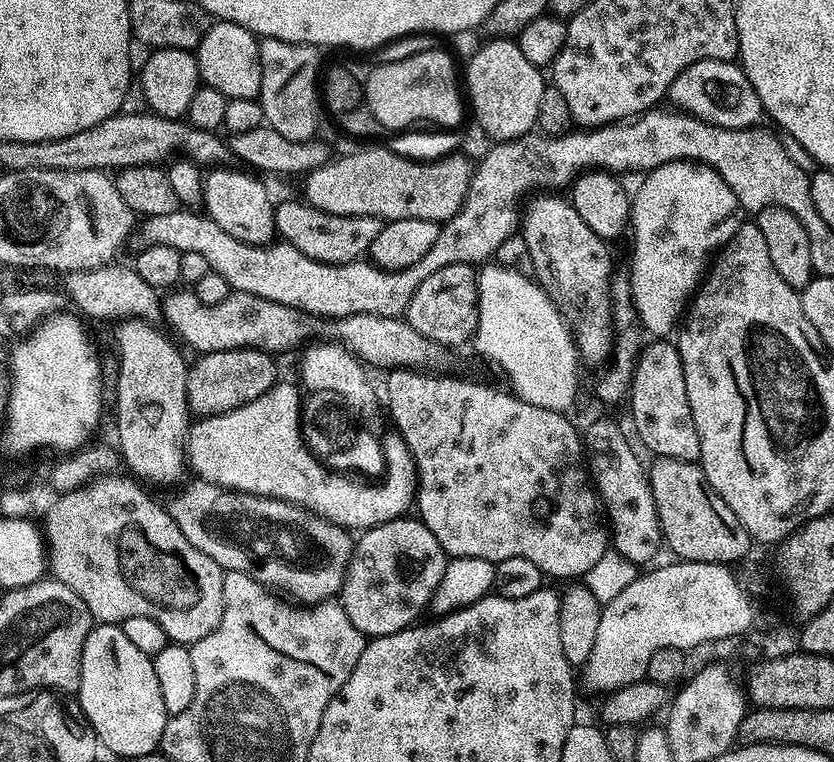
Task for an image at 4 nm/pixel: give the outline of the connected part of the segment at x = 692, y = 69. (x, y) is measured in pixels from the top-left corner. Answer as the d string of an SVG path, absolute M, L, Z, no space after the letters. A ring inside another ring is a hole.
M703 60L686 66L668 87L667 99L676 100L672 102L679 111L723 128L755 128L765 115L758 94L754 94L754 86L750 86L750 78L746 78L739 63L731 60Z

